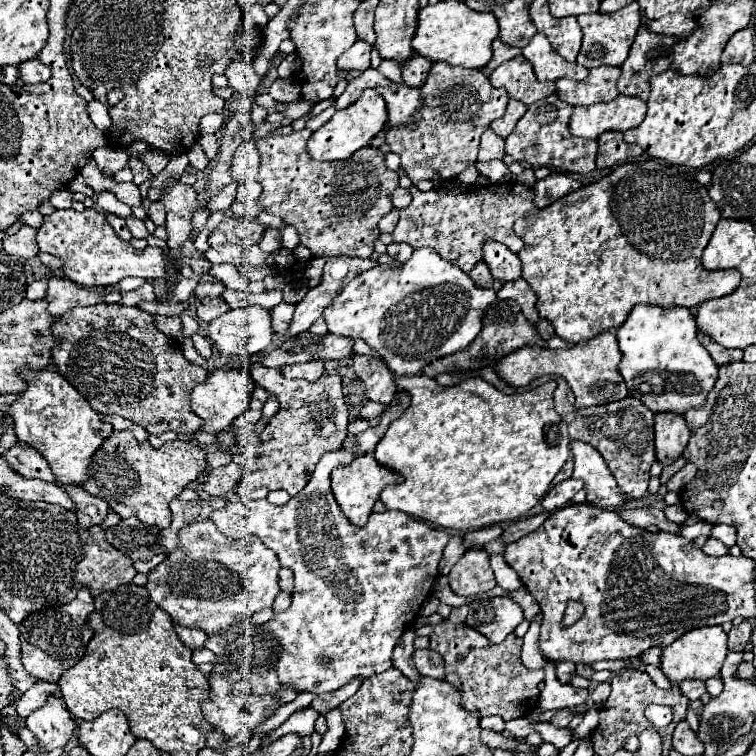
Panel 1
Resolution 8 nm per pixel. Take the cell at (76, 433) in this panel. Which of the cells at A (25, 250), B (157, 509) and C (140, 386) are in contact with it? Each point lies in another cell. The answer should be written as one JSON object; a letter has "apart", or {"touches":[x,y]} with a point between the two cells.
{"A":"apart","B":{"touches":[92,455]},"C":{"touches":[76,389]}}

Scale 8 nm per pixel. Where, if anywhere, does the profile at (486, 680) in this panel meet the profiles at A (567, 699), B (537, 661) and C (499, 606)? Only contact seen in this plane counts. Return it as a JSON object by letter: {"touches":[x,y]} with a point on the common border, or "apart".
{"A":{"touches":[539,697]},"B":{"touches":[522,662]},"C":{"touches":[486,636]}}

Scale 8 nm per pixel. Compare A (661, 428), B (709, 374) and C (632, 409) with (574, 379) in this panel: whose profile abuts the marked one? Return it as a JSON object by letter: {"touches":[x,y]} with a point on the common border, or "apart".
{"A":"apart","B":{"touches":[619,362]},"C":{"touches":[601,404]}}

